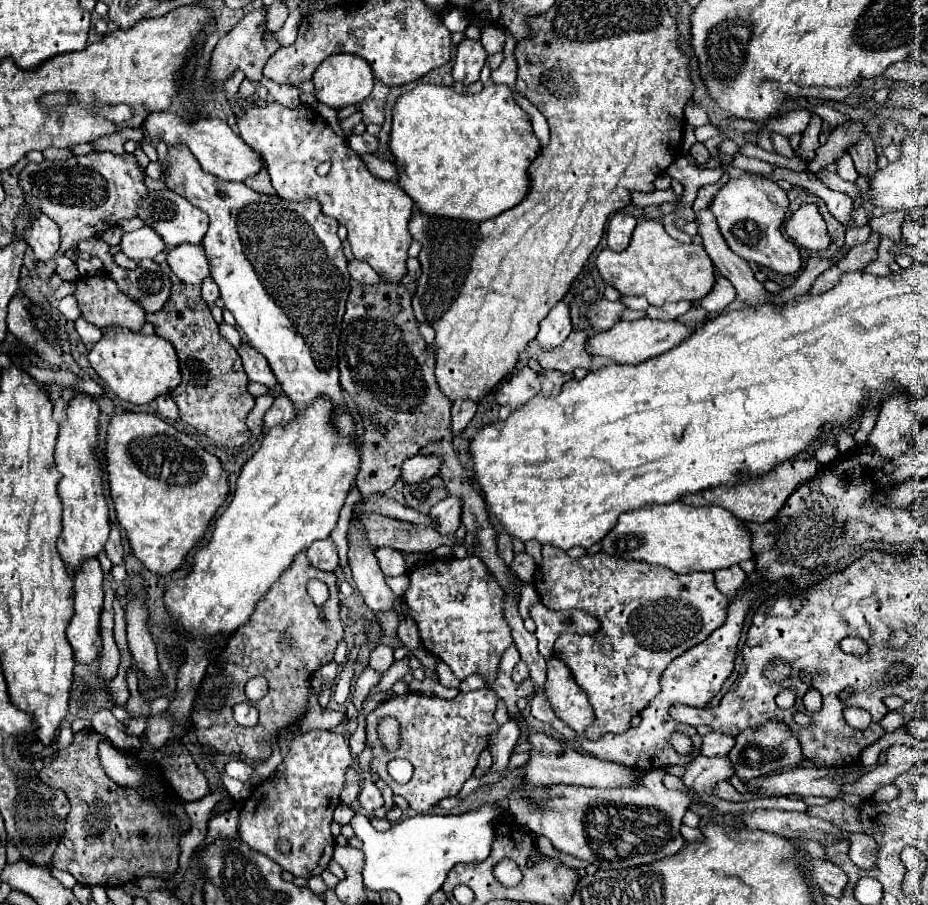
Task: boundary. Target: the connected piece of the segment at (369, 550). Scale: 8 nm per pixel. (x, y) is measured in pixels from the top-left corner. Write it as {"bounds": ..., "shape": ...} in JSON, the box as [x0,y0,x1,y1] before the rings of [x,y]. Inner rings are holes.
{"bounds":[347,527,395,613],"shape":[[[351,527],[347,539],[349,539],[349,567],[353,571],[355,585],[363,595],[367,607],[373,613],[391,611],[395,603],[395,593],[385,583],[377,557],[373,555],[373,547],[365,539],[363,527]]]}

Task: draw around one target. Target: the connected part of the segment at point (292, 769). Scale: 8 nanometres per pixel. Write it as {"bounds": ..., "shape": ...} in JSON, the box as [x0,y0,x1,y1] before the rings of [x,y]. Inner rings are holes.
{"bounds":[239,731,353,875],"shape":[[[311,731],[291,741],[285,765],[285,779],[267,779],[259,783],[253,795],[243,803],[239,837],[251,849],[269,855],[293,875],[321,875],[333,857],[335,843],[329,825],[333,821],[335,807],[341,803],[339,793],[345,783],[345,771],[353,765],[351,749],[343,735],[331,731]],[[279,839],[289,841],[289,853],[281,853],[277,849]]]}

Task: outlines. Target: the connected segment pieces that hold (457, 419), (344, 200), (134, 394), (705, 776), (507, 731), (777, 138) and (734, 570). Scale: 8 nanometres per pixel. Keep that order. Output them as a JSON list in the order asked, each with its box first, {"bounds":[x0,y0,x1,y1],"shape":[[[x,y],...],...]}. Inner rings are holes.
[{"bounds":[451,401,477,435],"shape":[[[455,401],[451,407],[451,435],[459,435],[467,423],[473,419],[477,403],[473,401]]]},{"bounds":[237,95,413,283],"shape":[[[237,95],[239,105],[245,107],[245,117],[237,119],[239,125],[239,133],[241,139],[257,149],[261,153],[261,157],[267,163],[269,175],[271,175],[271,183],[275,187],[275,191],[279,193],[279,197],[289,199],[289,201],[305,201],[305,199],[317,199],[321,205],[321,211],[329,217],[335,217],[341,225],[347,227],[349,231],[349,243],[353,249],[355,259],[369,263],[377,275],[389,283],[399,283],[403,279],[403,275],[407,273],[407,249],[413,241],[411,233],[409,233],[409,219],[413,215],[413,199],[407,197],[407,193],[397,187],[397,183],[393,181],[381,181],[377,177],[373,177],[365,163],[359,159],[359,155],[345,143],[343,137],[335,135],[333,129],[329,129],[327,121],[315,113],[313,107],[305,107],[301,105],[299,109],[287,109],[279,103],[269,103],[265,107],[255,107],[249,101],[241,99]],[[323,161],[331,161],[331,169],[325,177],[317,175],[317,165]]]},{"bounds":[89,327,181,405],"shape":[[[109,327],[103,339],[89,351],[89,363],[105,387],[119,399],[135,405],[147,405],[161,393],[171,393],[181,383],[175,347],[157,335],[141,335],[123,327]]]},{"bounds":[681,755,733,795],"shape":[[[697,755],[695,761],[685,765],[685,775],[681,777],[689,789],[697,795],[713,795],[713,787],[733,775],[727,757],[703,757]]]},{"bounds":[489,721,519,771],"shape":[[[509,721],[499,727],[497,733],[489,737],[489,751],[493,755],[493,765],[489,771],[501,771],[507,767],[507,761],[513,753],[513,747],[517,745],[519,739],[519,727],[517,721]]]},{"bounds":[771,133,791,157],"shape":[[[771,133],[771,143],[775,147],[775,151],[783,157],[791,157],[791,143],[789,143],[789,137],[787,135],[781,135],[781,133]]]},{"bounds":[715,565,747,597],"shape":[[[739,565],[721,569],[721,571],[715,573],[717,589],[719,589],[725,597],[733,597],[733,595],[737,593],[737,589],[745,583],[745,579],[747,579],[747,575],[745,575],[745,571],[743,571]]]}]

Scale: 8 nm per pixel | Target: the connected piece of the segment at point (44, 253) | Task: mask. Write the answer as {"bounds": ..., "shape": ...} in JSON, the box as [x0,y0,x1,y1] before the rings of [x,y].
{"bounds":[25,213,59,261],"shape":[[[41,213],[41,217],[33,223],[31,229],[25,231],[25,239],[29,243],[29,247],[33,249],[35,257],[39,261],[49,261],[55,257],[55,253],[59,251],[59,229],[57,225],[45,217]]]}

